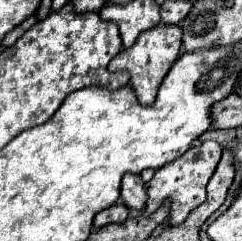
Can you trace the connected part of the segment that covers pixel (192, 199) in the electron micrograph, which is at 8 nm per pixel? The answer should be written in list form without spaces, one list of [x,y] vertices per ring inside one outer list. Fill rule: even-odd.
[[[205,141],[199,145],[193,145],[181,159],[165,163],[161,169],[157,169],[153,179],[147,183],[149,201],[147,201],[147,207],[143,209],[143,213],[153,213],[167,197],[171,197],[173,207],[171,207],[169,223],[171,225],[183,223],[185,217],[189,215],[189,211],[193,211],[197,205],[201,205],[205,201],[205,197],[207,197],[205,187],[207,187],[211,175],[215,173],[215,167],[221,159],[221,151],[223,151],[223,147],[217,141]]]

